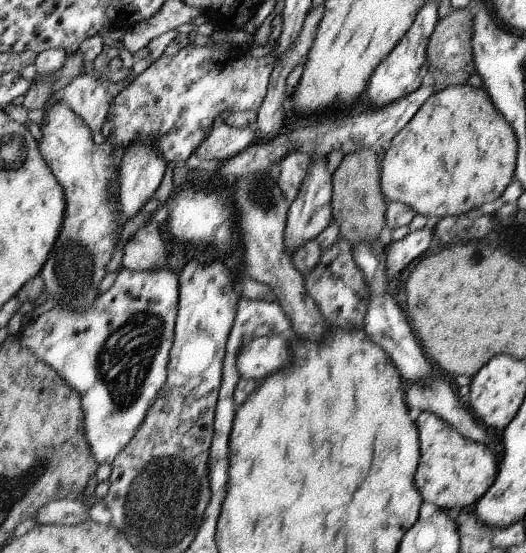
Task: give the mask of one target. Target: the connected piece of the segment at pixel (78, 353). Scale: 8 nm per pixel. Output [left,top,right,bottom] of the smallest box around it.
[19,266,179,464]

